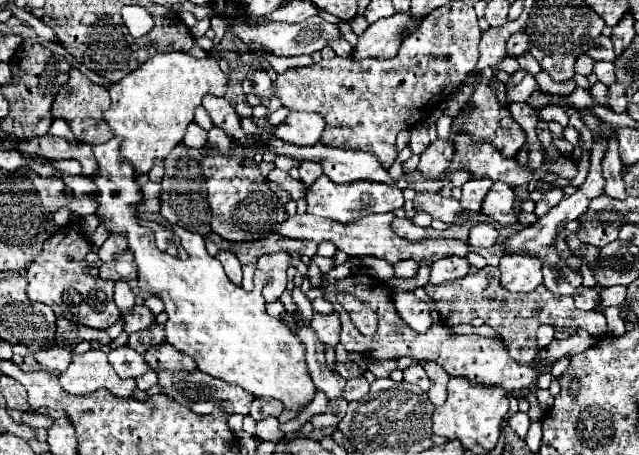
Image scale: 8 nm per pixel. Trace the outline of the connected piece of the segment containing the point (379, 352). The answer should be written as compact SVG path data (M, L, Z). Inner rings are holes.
M356 272L348 278L342 278L342 280L334 280L334 282L324 280L320 288L324 288L324 292L326 292L324 298L328 302L334 302L334 310L340 314L340 320L342 320L340 342L344 344L344 348L348 352L360 352L360 354L366 354L370 358L382 358L382 360L398 360L402 356L408 356L418 364L436 362L448 372L448 376L460 376L460 378L466 378L470 384L480 384L480 386L500 386L506 392L528 388L532 382L538 380L536 368L530 368L528 364L524 364L524 366L516 364L510 358L508 348L502 340L484 338L484 336L478 336L478 334L466 334L466 336L464 334L452 334L452 330L446 324L440 324L440 322L432 324L428 328L428 332L424 332L424 334L412 332L408 328L408 324L404 324L404 320L400 320L386 287L370 274ZM336 290L350 292L352 296L360 298L362 302L372 304L372 309L376 310L378 316L377 321L380 322L374 336L362 336L356 330L348 312L336 302Z

